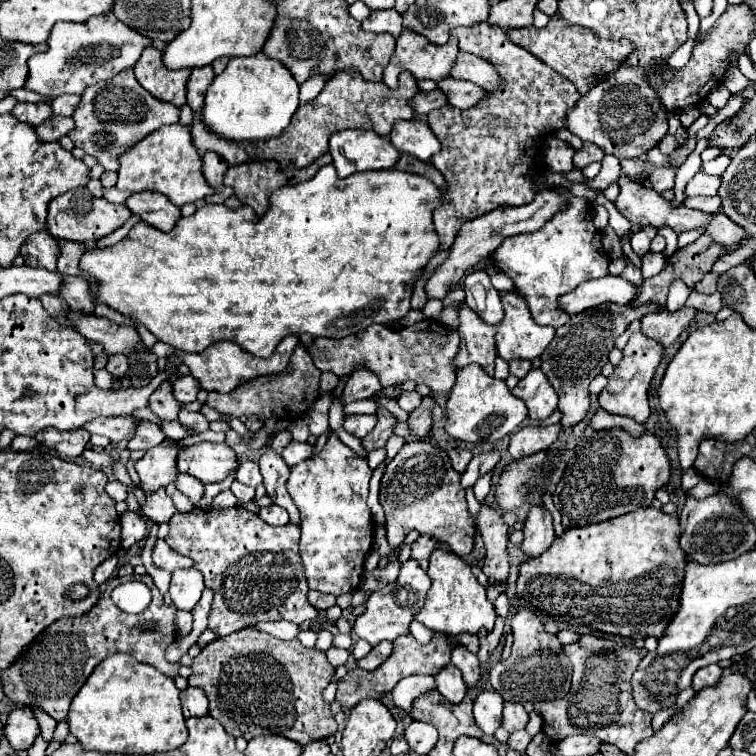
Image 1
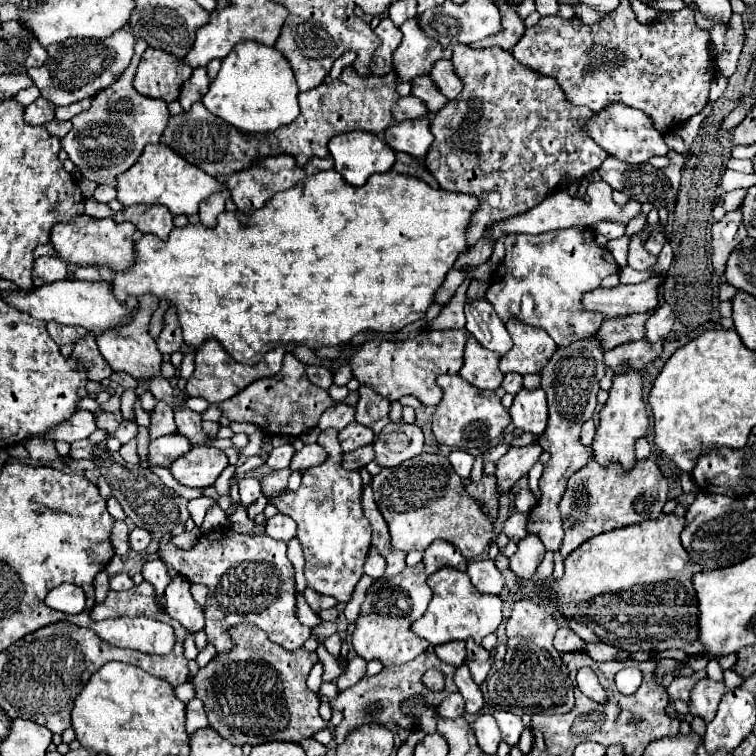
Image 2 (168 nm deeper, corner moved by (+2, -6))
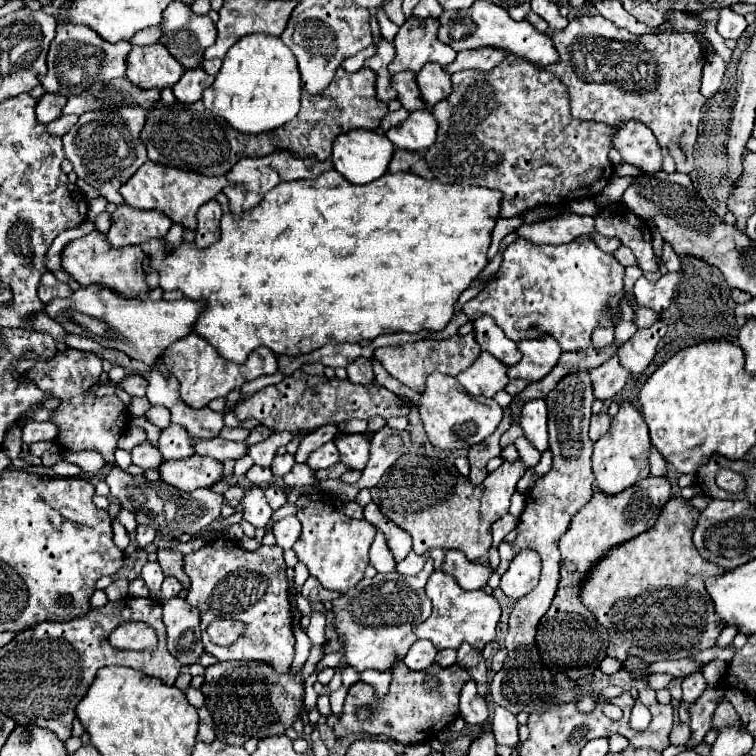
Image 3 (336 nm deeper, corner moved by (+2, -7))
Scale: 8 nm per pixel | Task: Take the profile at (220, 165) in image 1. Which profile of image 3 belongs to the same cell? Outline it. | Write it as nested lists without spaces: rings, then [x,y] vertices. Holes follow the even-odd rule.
[[[209,200],[199,208],[199,212],[197,212],[197,236],[195,236],[197,246],[211,246],[219,240],[221,214],[223,212],[221,212],[221,206],[217,200]]]

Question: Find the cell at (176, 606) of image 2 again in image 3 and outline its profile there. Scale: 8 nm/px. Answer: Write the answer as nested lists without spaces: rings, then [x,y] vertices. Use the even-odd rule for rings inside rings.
[[[183,598],[163,602],[163,622],[167,626],[167,648],[183,664],[193,664],[203,652],[199,612]]]

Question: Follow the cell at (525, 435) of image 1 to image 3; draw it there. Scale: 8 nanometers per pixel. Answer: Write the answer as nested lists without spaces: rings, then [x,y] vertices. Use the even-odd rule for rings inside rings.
[[[403,454],[383,474],[379,484],[371,488],[371,496],[373,496],[373,502],[379,506],[379,510],[391,522],[395,522],[399,528],[403,528],[405,532],[411,534],[415,554],[425,554],[431,548],[443,548],[443,550],[455,548],[455,550],[461,550],[467,556],[467,560],[475,562],[481,556],[485,556],[487,550],[491,548],[491,526],[493,526],[493,522],[497,522],[501,516],[505,516],[509,512],[509,500],[515,492],[515,486],[519,482],[519,478],[525,474],[525,470],[527,468],[525,468],[521,458],[517,458],[513,462],[505,460],[493,474],[489,474],[485,478],[483,484],[475,486],[465,476],[461,476],[455,466],[451,466],[451,464],[447,464],[439,458]]]

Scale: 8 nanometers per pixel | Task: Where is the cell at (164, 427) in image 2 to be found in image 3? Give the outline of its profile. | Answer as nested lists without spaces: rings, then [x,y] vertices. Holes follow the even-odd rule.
[[[149,440],[139,444],[139,446],[135,446],[131,450],[131,456],[133,456],[133,464],[137,464],[141,468],[157,468],[163,462],[159,450]]]

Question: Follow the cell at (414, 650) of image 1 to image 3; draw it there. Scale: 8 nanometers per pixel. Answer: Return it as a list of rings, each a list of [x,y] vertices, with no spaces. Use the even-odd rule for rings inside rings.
[[[405,662],[395,664],[393,668],[393,678],[389,684],[389,692],[383,698],[377,698],[375,690],[371,684],[365,682],[357,682],[349,688],[347,698],[345,698],[345,710],[343,716],[339,718],[339,722],[333,726],[335,738],[345,738],[349,734],[357,734],[357,736],[387,736],[393,738],[397,742],[403,744],[419,744],[419,742],[429,742],[433,738],[437,738],[437,734],[447,728],[457,716],[459,716],[459,690],[463,686],[463,682],[467,682],[469,676],[467,672],[459,666],[453,664],[449,668],[443,668],[439,664],[431,664],[427,670],[411,670],[405,666]],[[427,674],[435,674],[441,680],[441,692],[425,692],[423,690],[423,680]],[[359,706],[371,706],[377,710],[377,716],[373,716],[371,720],[361,722],[355,714],[355,710]]]

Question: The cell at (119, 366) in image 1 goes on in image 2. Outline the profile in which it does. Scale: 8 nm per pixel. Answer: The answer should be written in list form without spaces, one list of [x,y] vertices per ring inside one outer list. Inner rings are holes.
[[[113,373],[111,375],[111,381],[115,381],[115,383],[119,383],[123,389],[135,389],[137,387],[137,379],[133,379],[131,375],[127,375],[127,373]]]

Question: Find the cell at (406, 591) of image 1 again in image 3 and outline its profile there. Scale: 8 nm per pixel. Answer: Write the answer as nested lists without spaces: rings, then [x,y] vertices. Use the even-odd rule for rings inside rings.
[[[429,558],[423,570],[415,576],[403,576],[397,570],[393,570],[387,574],[377,574],[375,578],[363,578],[353,588],[353,592],[347,592],[347,596],[341,596],[339,600],[333,602],[335,626],[339,636],[345,638],[345,662],[349,666],[353,666],[359,672],[367,668],[385,672],[385,670],[391,670],[395,662],[401,662],[405,658],[405,654],[417,640],[417,636],[413,634],[413,626],[431,616],[431,600],[425,596],[425,584],[431,574],[433,574],[433,560]]]

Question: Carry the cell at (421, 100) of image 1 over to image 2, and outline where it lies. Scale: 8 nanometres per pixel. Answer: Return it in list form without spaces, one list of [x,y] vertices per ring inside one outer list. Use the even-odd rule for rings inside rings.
[[[413,95],[409,97],[401,97],[395,107],[393,107],[393,119],[395,121],[405,121],[405,119],[417,119],[417,117],[423,117],[423,115],[429,115],[427,109],[425,109],[425,103],[415,99]]]

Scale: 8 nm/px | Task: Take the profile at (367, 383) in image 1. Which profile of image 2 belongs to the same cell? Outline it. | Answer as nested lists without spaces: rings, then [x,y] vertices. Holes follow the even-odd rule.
[[[337,403],[337,405],[329,407],[329,409],[321,415],[317,427],[319,427],[321,431],[325,431],[325,429],[337,429],[337,431],[341,431],[345,425],[349,425],[349,423],[353,423],[353,421],[355,421],[355,407],[345,405],[345,403]]]

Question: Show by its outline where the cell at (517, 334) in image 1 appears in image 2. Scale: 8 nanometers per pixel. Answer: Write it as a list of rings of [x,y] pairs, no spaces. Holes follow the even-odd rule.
[[[509,321],[507,331],[515,345],[505,357],[501,357],[501,373],[539,373],[547,365],[547,359],[551,359],[551,353],[557,349],[555,341],[543,329]]]

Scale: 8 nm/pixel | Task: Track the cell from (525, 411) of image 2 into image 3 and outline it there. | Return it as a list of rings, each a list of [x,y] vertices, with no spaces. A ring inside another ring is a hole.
[[[527,400],[521,410],[521,428],[525,438],[539,450],[547,450],[547,406],[545,400]]]

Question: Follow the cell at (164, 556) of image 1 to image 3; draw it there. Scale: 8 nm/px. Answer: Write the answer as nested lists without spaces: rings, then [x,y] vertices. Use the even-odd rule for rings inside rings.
[[[147,562],[141,570],[141,578],[145,580],[149,592],[151,592],[151,598],[161,598],[161,584],[163,584],[163,570],[159,566],[159,562]]]

